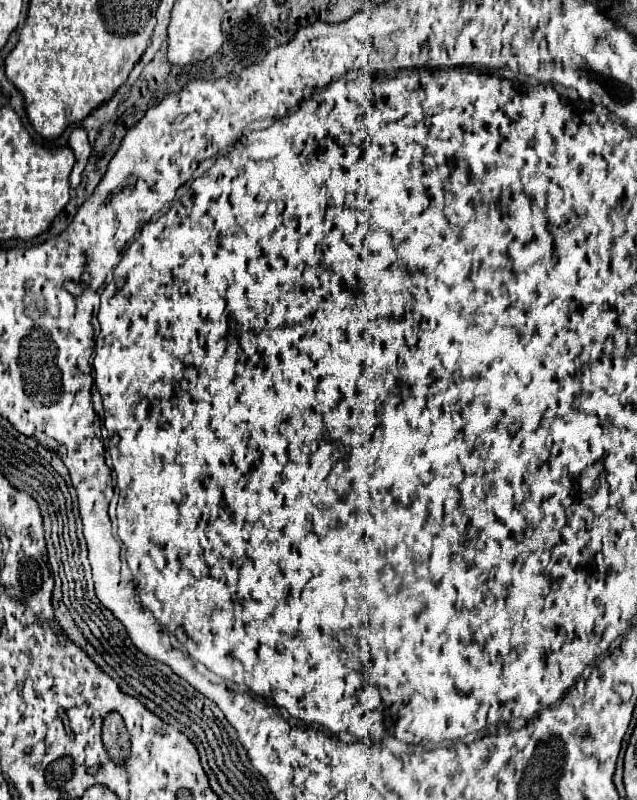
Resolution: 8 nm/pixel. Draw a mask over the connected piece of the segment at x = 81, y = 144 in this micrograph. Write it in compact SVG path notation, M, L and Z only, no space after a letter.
M76 127L72 133L70 133L70 139L68 139L68 145L72 147L74 155L76 155L76 163L74 163L74 169L72 169L72 175L70 175L70 187L76 189L80 185L80 175L88 163L88 157L90 157L90 141L88 141L88 135L82 127Z

